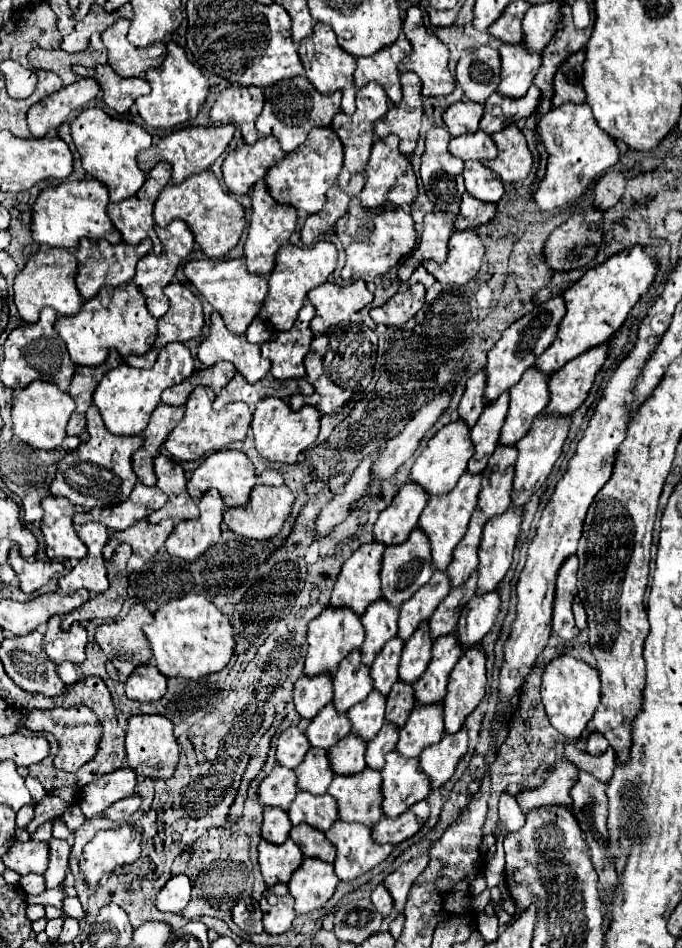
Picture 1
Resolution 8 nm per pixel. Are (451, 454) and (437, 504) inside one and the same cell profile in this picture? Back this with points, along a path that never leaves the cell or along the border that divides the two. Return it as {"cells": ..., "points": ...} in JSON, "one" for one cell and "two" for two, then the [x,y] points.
{"cells":"two","points":[[429,496],[443,495],[444,493],[447,493],[448,491],[454,489],[454,487],[458,484],[460,477],[462,477],[462,475],[467,470]]}

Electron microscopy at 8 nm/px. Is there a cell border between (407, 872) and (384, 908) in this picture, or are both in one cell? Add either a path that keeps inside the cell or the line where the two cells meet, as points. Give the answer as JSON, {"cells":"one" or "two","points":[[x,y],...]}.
{"cells":"two","points":[[381,880],[385,883],[385,886],[388,888],[388,891],[390,892],[392,899],[394,900],[395,911]]}

